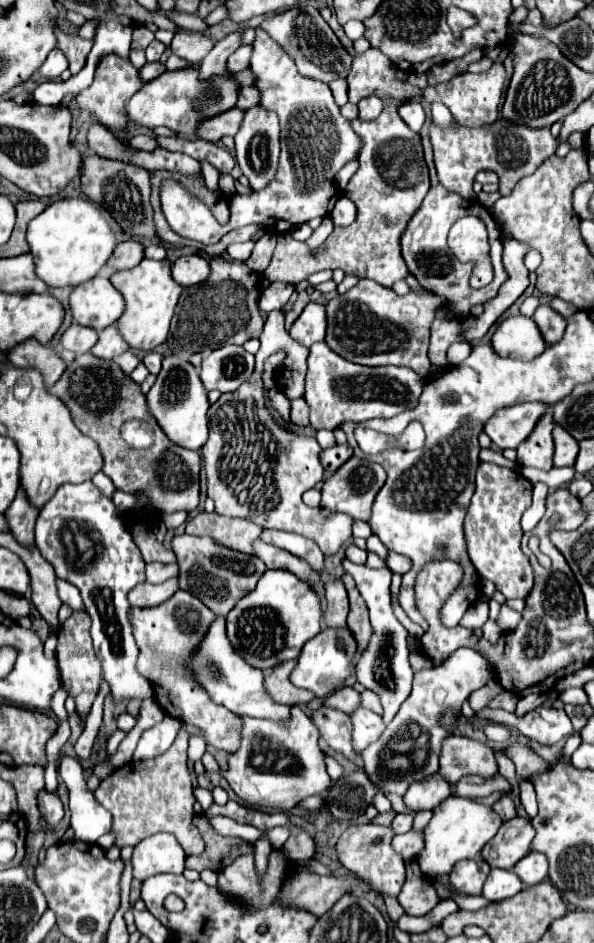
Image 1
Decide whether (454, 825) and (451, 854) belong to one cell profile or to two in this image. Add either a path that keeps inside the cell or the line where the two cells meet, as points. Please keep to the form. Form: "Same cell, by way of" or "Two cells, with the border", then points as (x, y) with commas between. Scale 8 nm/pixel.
Same cell, by way of (452, 840)

